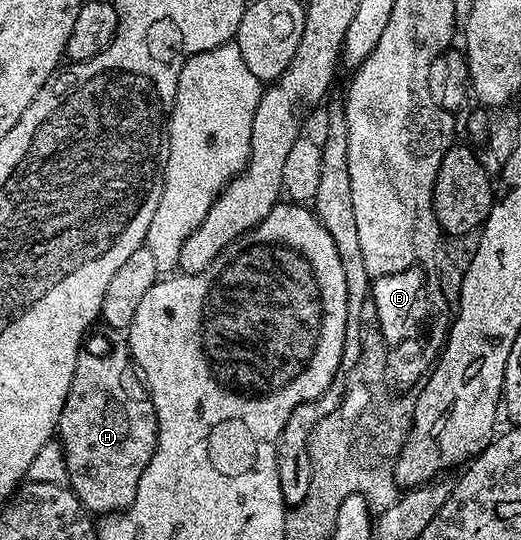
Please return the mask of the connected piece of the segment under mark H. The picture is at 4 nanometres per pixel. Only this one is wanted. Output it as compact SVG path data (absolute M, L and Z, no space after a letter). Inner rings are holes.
M119 331L103 332L107 333L88 336L79 350L73 383L65 399L65 407L61 407L57 430L58 444L63 446L69 487L91 515L106 515L128 509L133 495L137 493L137 483L141 483L141 475L145 475L145 467L149 467L149 459L153 459L155 444L159 441L155 408L133 368L126 336Z

